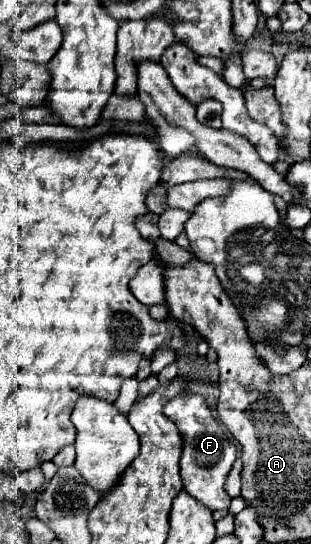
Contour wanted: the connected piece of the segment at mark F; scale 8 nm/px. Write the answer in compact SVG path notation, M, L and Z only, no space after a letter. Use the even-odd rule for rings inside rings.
M184 392L172 398L164 406L164 414L170 416L172 422L176 422L184 438L184 448L180 458L180 474L184 480L184 490L210 510L228 510L232 498L224 490L224 482L236 460L236 448L234 442L230 440L228 430L212 418L204 396L194 392Z

